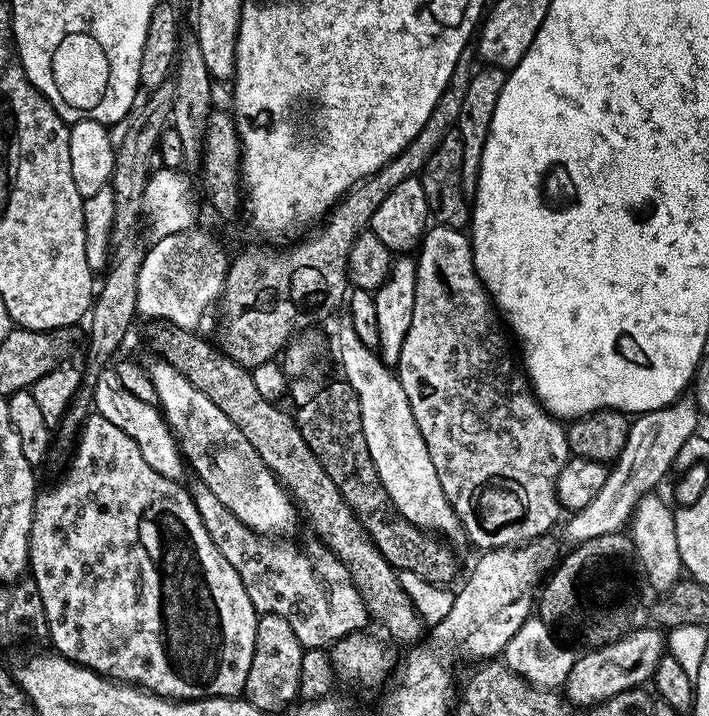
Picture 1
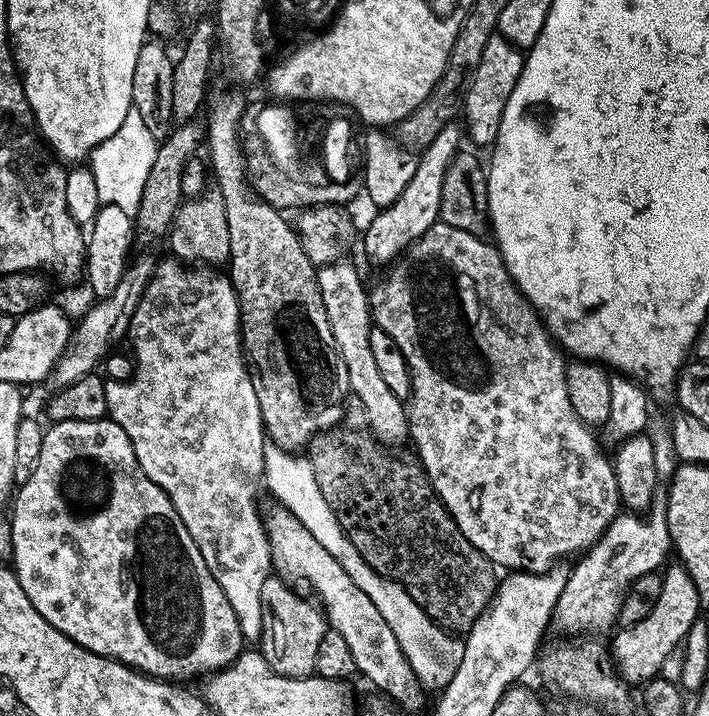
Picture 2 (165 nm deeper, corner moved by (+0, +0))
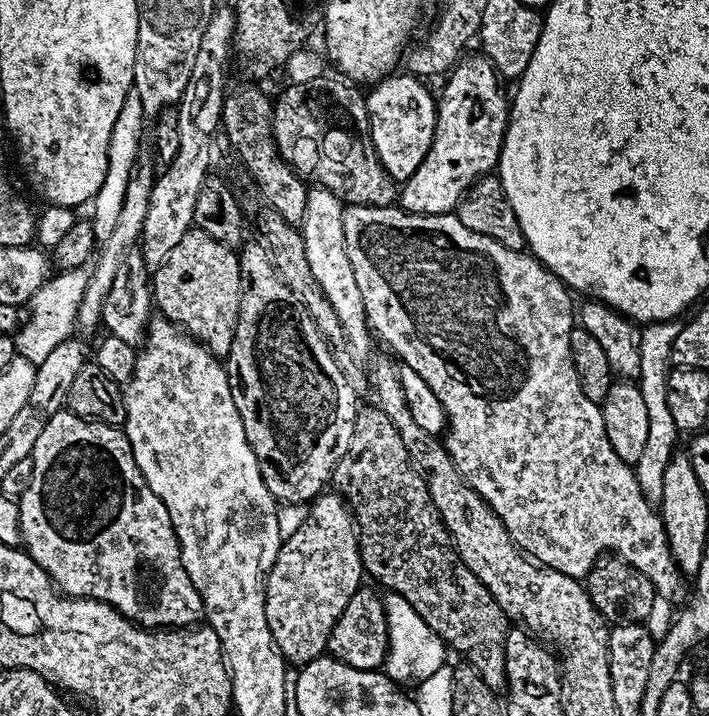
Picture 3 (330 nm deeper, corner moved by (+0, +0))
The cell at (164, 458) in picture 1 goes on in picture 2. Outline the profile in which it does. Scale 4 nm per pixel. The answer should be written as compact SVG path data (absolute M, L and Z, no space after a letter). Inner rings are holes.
M167 258L159 261L152 274L151 282L147 284L144 296L139 302L131 319L128 342L132 344L134 359L133 376L129 380L105 379L106 402L108 403L108 416L132 439L134 454L142 466L144 473L164 491L170 498L174 510L178 510L178 518L190 530L190 538L202 550L202 558L206 558L206 566L210 566L210 574L222 586L222 594L234 606L234 614L238 618L238 626L242 630L245 641L259 641L262 630L262 586L273 571L271 544L268 541L266 520L260 516L260 508L256 505L256 480L263 473L263 444L266 439L264 419L258 406L258 394L252 385L252 377L246 363L243 343L240 338L240 307L237 302L236 291L233 290L232 281L227 275L216 274L210 268L185 268L178 260Z

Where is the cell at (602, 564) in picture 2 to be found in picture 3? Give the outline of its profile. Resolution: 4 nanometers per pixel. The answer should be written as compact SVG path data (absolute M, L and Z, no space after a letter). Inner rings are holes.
M666 320L659 324L647 325L640 333L642 346L642 366L638 377L638 387L642 402L646 402L646 414L650 417L650 434L646 434L646 446L642 449L642 458L634 466L636 481L645 500L659 502L662 498L662 482L666 475L666 466L670 458L677 455L676 436L678 429L670 418L670 408L666 406L666 382L672 364L672 343L676 337L678 324L676 320Z

